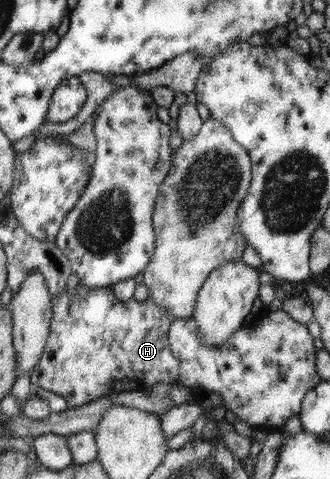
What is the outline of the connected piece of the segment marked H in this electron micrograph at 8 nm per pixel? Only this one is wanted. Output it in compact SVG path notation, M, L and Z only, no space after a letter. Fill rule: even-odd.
M80 285L73 291L64 290L51 298L52 318L50 321L50 332L47 338L45 349L43 350L40 362L30 372L30 382L32 386L40 386L44 390L55 392L65 398L68 407L79 407L85 404L92 403L93 400L100 399L114 393L130 392L137 390L149 390L159 382L174 383L179 380L181 374L181 362L178 356L173 352L171 346L168 346L168 328L171 328L175 316L162 305L159 305L151 298L146 299L146 302L138 302L135 298L132 300L122 301L113 293L110 288L90 289Z

